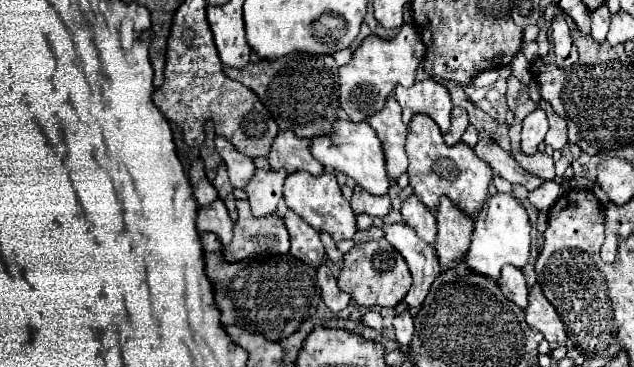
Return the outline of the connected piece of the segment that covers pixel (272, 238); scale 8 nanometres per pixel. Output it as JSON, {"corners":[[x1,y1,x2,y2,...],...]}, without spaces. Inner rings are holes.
{"corners":[[247,199,237,201,239,219,233,229,233,241,223,249,227,261,243,261,259,255,283,255,289,251,289,233,281,217,251,215]]}

